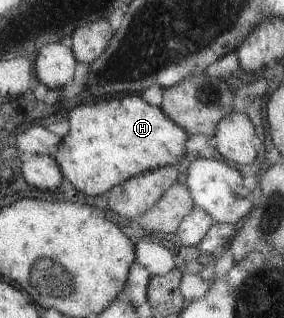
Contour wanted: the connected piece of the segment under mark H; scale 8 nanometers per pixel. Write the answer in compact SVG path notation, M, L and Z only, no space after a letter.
M120 95L109 100L86 100L79 106L73 106L67 112L69 130L59 141L52 157L55 159L62 177L73 186L74 190L89 196L105 194L108 190L145 171L178 163L186 154L184 144L188 134L171 122L159 107L145 103L140 95Z

